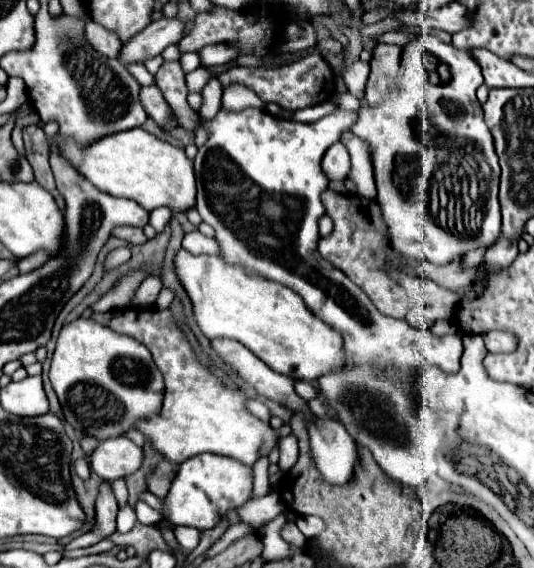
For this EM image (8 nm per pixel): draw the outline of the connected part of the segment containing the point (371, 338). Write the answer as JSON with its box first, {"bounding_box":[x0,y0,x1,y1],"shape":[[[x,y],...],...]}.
{"bounding_box":[195,108,463,486],"shape":[[[243,108],[243,110],[239,110],[239,112],[219,110],[217,116],[211,118],[211,120],[205,120],[205,118],[199,116],[197,128],[205,128],[205,130],[209,132],[209,140],[199,148],[199,154],[195,156],[197,212],[201,214],[203,222],[207,222],[209,226],[215,228],[215,238],[217,238],[217,242],[219,242],[219,246],[221,246],[221,256],[223,256],[225,262],[229,262],[229,264],[241,264],[241,266],[245,266],[251,274],[261,274],[261,276],[265,276],[265,278],[269,278],[269,280],[273,280],[273,282],[279,282],[279,284],[291,288],[295,294],[299,294],[299,296],[303,298],[305,306],[307,306],[317,318],[321,318],[325,324],[333,326],[333,328],[343,336],[343,350],[345,350],[347,364],[345,364],[345,368],[341,368],[341,370],[337,370],[337,372],[333,372],[333,374],[321,376],[321,378],[317,380],[317,382],[319,382],[319,388],[321,388],[321,394],[323,394],[323,398],[327,400],[327,404],[331,406],[331,410],[335,412],[335,416],[337,416],[337,420],[341,422],[341,426],[345,426],[345,430],[349,430],[349,436],[355,440],[355,444],[357,444],[357,446],[365,446],[367,450],[371,450],[375,462],[381,466],[381,470],[383,470],[389,478],[397,480],[399,484],[411,484],[411,486],[415,484],[415,486],[417,486],[417,484],[421,484],[421,482],[419,482],[419,472],[421,472],[421,470],[419,470],[417,464],[413,464],[413,460],[415,460],[413,456],[411,456],[411,458],[403,458],[403,454],[417,454],[417,452],[403,452],[403,450],[407,450],[407,446],[409,446],[411,450],[419,450],[417,442],[407,444],[407,440],[405,440],[405,432],[407,432],[407,430],[405,430],[405,426],[407,426],[405,416],[407,416],[407,410],[415,404],[413,382],[415,382],[417,374],[423,374],[429,366],[437,366],[437,368],[443,370],[445,374],[455,374],[455,372],[459,370],[459,360],[461,360],[461,354],[463,354],[463,342],[461,342],[461,336],[459,336],[459,334],[451,334],[451,336],[439,338],[439,336],[433,336],[433,334],[427,332],[427,330],[419,330],[419,328],[407,324],[407,320],[397,320],[397,318],[389,318],[389,316],[381,314],[359,286],[355,286],[341,270],[337,270],[333,264],[329,264],[327,260],[323,260],[323,258],[319,256],[319,252],[317,252],[317,240],[319,240],[317,220],[325,214],[325,208],[323,208],[323,204],[321,204],[321,194],[323,194],[323,192],[327,190],[327,186],[329,186],[329,178],[325,178],[325,172],[321,170],[321,158],[323,158],[325,150],[327,150],[333,142],[339,140],[339,134],[341,134],[343,130],[349,130],[349,128],[351,128],[351,124],[355,122],[355,118],[357,118],[355,112],[341,110],[341,108],[339,108],[337,112],[325,116],[325,118],[321,118],[321,120],[317,120],[317,122],[309,122],[309,124],[305,124],[305,122],[295,122],[295,120],[285,120],[285,118],[279,118],[279,116],[273,116],[273,114],[265,112],[265,110],[261,110],[261,108]]]}

